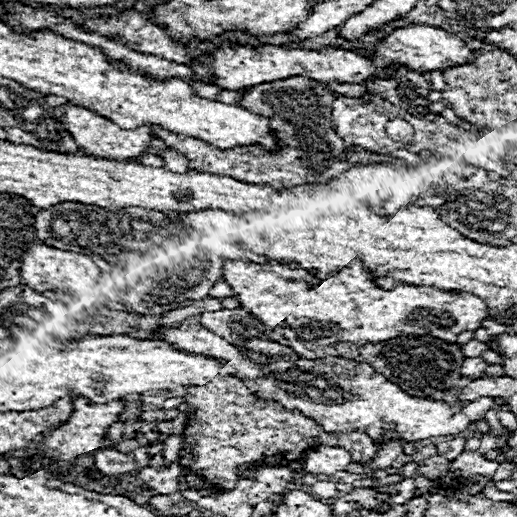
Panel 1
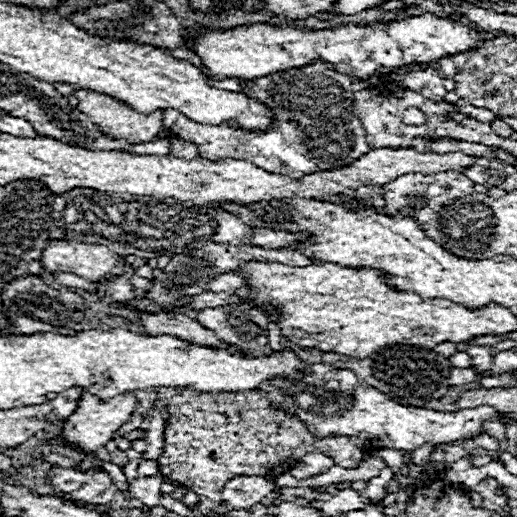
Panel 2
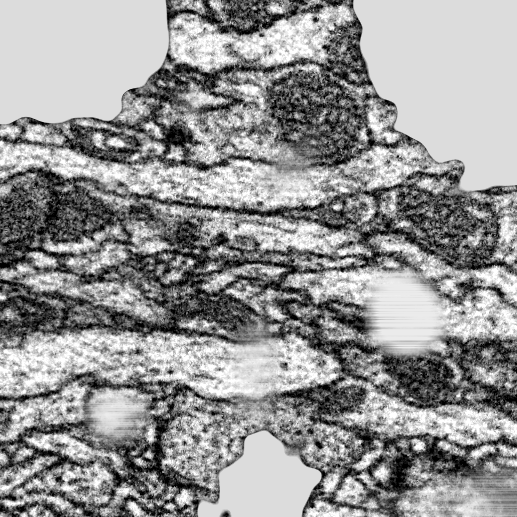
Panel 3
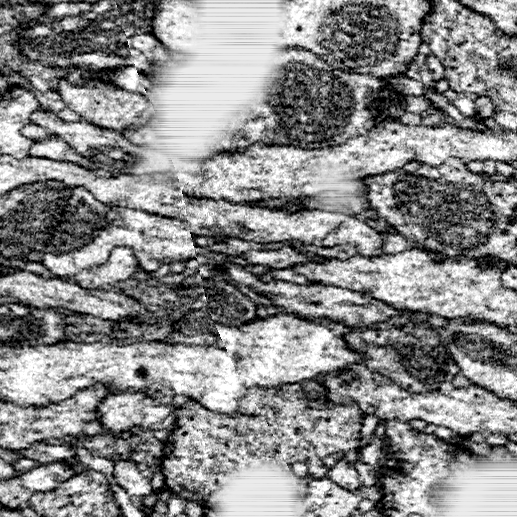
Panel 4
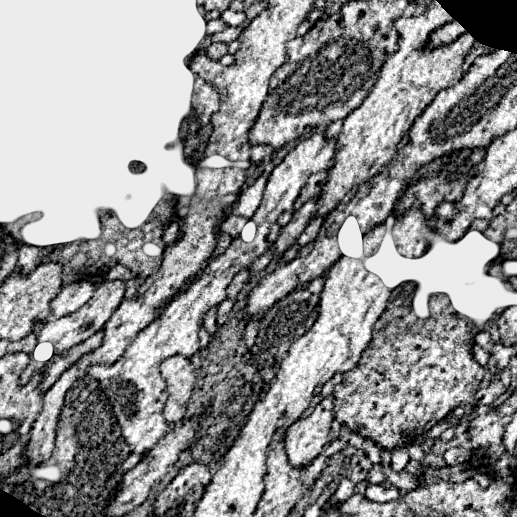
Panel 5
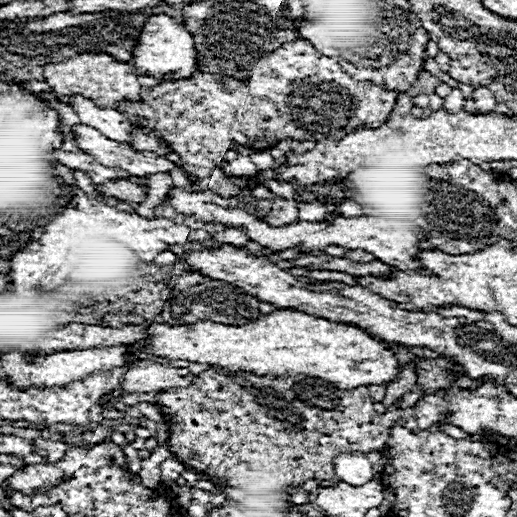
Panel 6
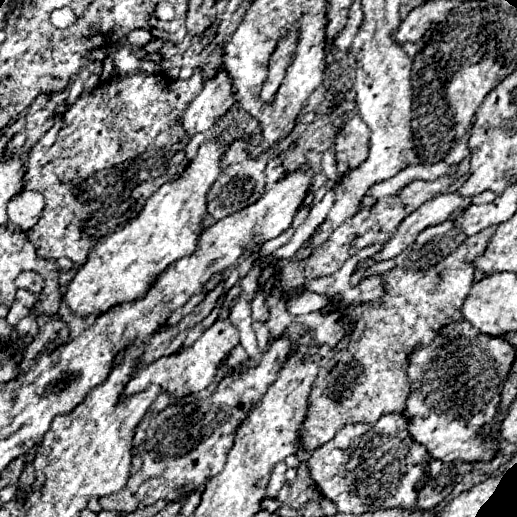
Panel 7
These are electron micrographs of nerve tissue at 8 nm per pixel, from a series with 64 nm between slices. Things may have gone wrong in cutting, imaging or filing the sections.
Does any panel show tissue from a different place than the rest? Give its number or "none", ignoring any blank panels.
none

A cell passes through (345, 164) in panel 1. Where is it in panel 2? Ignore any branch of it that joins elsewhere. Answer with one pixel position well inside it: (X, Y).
(316, 130)

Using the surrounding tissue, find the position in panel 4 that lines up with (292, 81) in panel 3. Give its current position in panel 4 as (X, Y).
(287, 67)

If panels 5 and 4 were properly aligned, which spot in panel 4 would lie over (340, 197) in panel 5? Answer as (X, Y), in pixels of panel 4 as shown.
(348, 283)

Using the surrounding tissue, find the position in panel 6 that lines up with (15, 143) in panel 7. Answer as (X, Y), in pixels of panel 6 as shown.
(306, 512)

